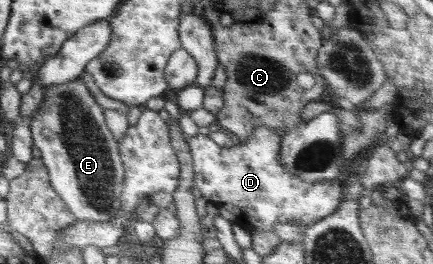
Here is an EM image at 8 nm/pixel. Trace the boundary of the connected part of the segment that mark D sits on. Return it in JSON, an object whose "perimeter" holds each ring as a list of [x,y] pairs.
{"perimeter":[[[260,125],[255,127],[254,133],[251,134],[249,140],[246,143],[235,143],[232,149],[224,149],[224,147],[218,147],[214,141],[208,136],[203,134],[197,134],[193,137],[187,137],[187,144],[189,145],[189,152],[191,153],[191,158],[193,159],[193,170],[194,170],[194,181],[195,189],[197,193],[207,199],[208,202],[219,205],[224,203],[224,206],[229,208],[232,213],[236,215],[236,223],[241,225],[249,233],[259,232],[259,231],[274,231],[274,223],[280,221],[282,223],[290,223],[293,225],[305,225],[306,227],[314,225],[316,222],[320,221],[322,218],[327,218],[332,215],[337,210],[339,203],[343,201],[345,188],[338,179],[334,180],[323,180],[322,182],[308,183],[306,180],[298,179],[296,176],[292,175],[290,171],[283,167],[282,156],[280,156],[280,151],[282,151],[282,139],[285,132],[278,132],[277,130],[271,131],[270,127],[265,125]]]}

